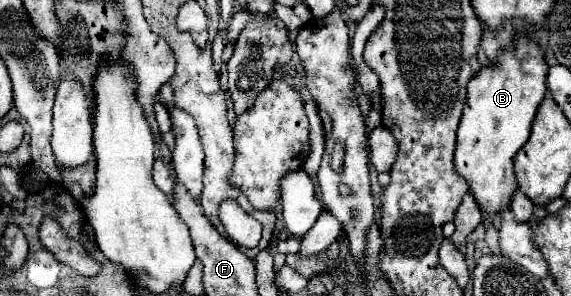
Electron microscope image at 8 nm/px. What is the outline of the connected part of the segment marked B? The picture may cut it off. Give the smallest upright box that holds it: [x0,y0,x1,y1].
[454,37,548,217]

